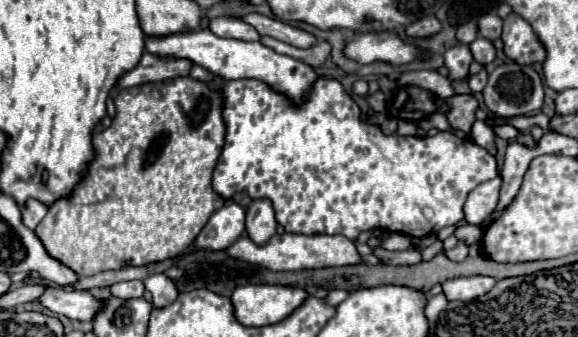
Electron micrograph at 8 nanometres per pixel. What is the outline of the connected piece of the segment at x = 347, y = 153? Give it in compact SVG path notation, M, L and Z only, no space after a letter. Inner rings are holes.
M257 79L229 81L223 95L227 135L213 171L213 189L221 197L231 197L241 189L251 199L267 197L275 207L277 223L289 233L325 233L357 239L361 231L383 229L421 239L461 221L467 195L479 183L497 177L495 157L475 141L461 139L455 133L439 131L433 137L383 135L379 127L361 119L357 103L335 79L317 79L301 107L293 107L283 95L277 95ZM425 207L433 211L431 219L425 217Z

